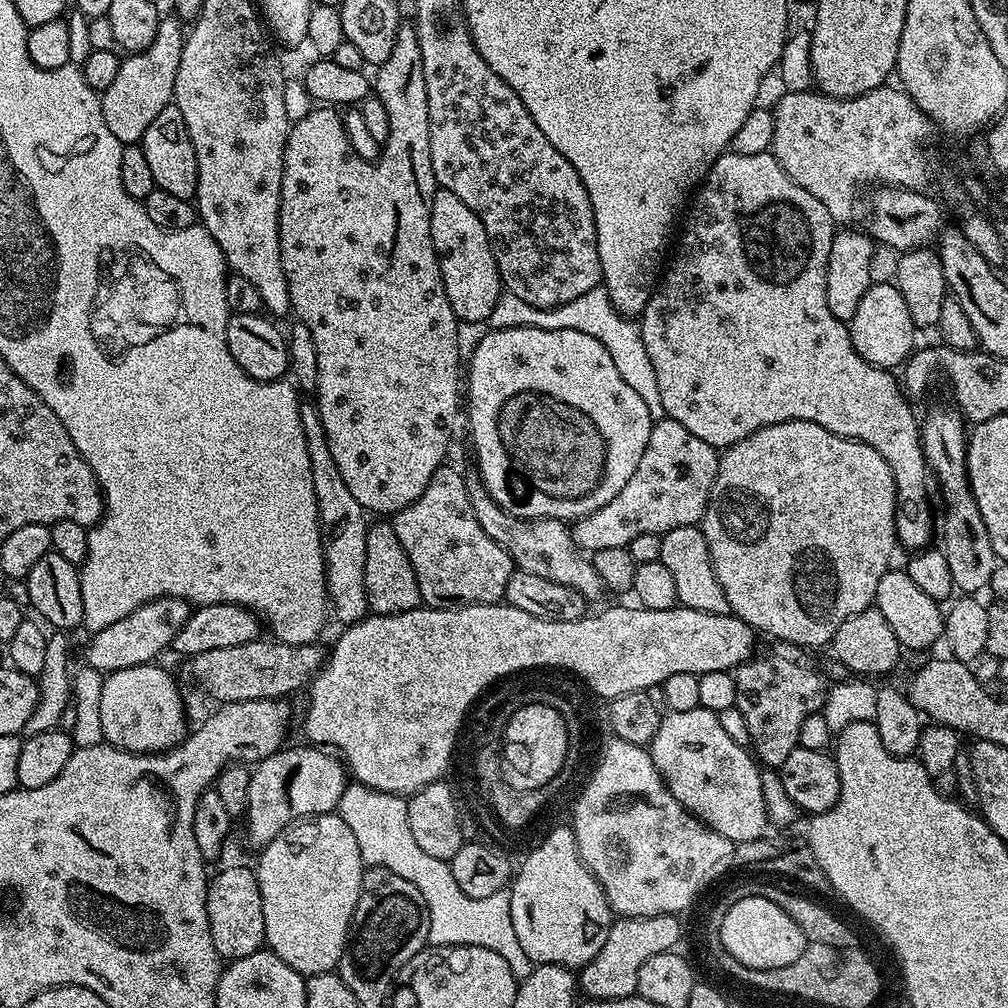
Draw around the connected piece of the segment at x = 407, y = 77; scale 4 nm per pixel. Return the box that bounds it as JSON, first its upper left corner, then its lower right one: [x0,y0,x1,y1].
[278,24,462,514]

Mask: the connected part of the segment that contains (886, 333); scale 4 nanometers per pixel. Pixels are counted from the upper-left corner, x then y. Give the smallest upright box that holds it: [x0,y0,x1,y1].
[850,282,918,370]

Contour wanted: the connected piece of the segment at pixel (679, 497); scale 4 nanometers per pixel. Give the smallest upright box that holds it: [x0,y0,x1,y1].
[571,418,720,552]

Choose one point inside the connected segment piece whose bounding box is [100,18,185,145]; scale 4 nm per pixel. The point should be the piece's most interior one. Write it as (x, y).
(144, 85)

